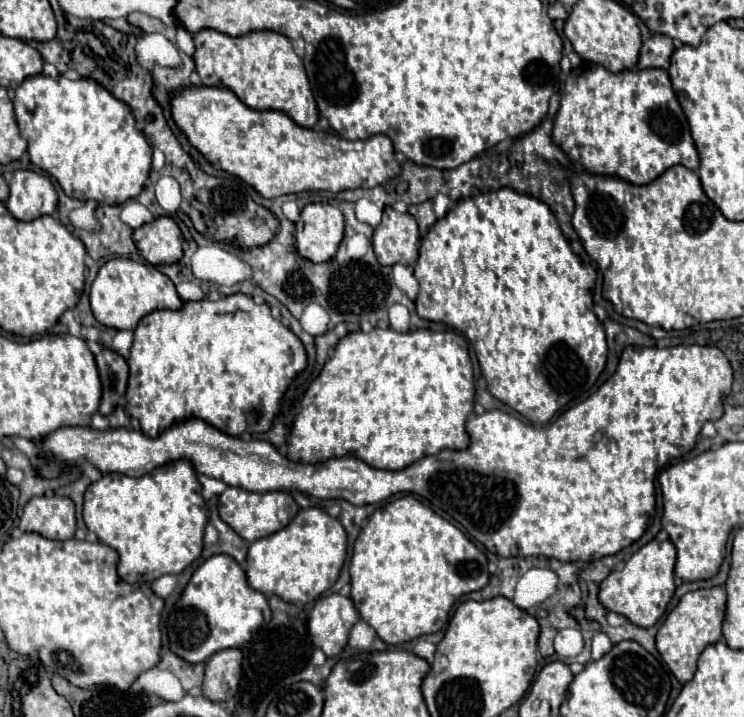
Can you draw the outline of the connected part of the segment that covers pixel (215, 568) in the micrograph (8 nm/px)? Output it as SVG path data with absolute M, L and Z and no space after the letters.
M211 556L193 572L181 598L169 612L169 650L189 664L199 664L219 650L241 648L263 624L263 606L267 606L267 598L249 588L245 572L231 556Z

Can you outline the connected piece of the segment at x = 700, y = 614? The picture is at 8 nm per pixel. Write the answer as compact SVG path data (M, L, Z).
M707 588L707 590L695 590L687 592L679 604L669 612L665 622L661 624L657 632L657 650L673 676L685 684L693 678L697 668L697 658L705 650L705 646L721 640L721 624L725 618L725 602L727 594L723 588Z

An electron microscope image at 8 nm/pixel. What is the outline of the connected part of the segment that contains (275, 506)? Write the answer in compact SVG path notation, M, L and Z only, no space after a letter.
M229 486L221 496L219 496L219 516L225 524L229 524L243 540L253 542L257 538L269 536L283 526L291 522L291 518L299 512L299 506L291 498L291 494L285 492L249 492L243 488L233 488Z

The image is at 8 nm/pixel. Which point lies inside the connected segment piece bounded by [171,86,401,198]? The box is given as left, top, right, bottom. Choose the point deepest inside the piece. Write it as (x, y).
(269, 151)

